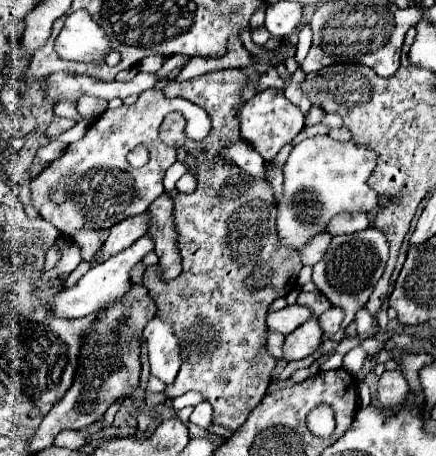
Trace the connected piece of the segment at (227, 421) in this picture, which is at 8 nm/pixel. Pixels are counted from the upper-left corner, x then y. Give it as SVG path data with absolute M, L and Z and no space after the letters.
M222 69L222 71L212 71L212 73L200 75L200 77L194 77L194 79L190 79L190 81L182 81L182 83L170 81L170 83L168 83L166 95L168 95L168 97L182 97L182 99L188 99L188 101L192 101L192 103L204 107L206 113L208 113L208 117L212 119L212 129L209 135L201 141L189 139L183 132L186 121L179 112L168 114L160 126L159 136L166 145L174 148L182 147L198 159L198 187L196 187L194 193L174 199L174 227L176 227L176 231L178 231L178 249L180 249L180 257L182 257L182 273L180 273L176 279L172 279L172 281L162 281L162 279L158 279L156 267L150 267L150 269L144 273L144 287L150 291L150 297L156 301L156 307L158 307L158 313L156 313L156 315L170 321L170 325L172 325L176 337L180 339L180 349L182 349L182 353L184 353L184 365L180 367L180 373L178 373L176 381L174 381L172 385L166 385L166 391L164 391L166 397L174 399L174 397L180 397L180 395L184 395L184 393L188 393L188 391L198 391L198 393L214 407L212 423L222 425L222 427L226 427L226 429L230 429L230 431L236 431L236 429L246 421L248 413L252 413L252 409L254 409L254 407L262 401L262 397L266 395L266 389L268 389L268 385L270 385L270 373L272 373L272 369L274 369L274 365L276 365L276 359L270 357L268 351L266 351L266 347L264 347L264 339L266 339L266 311L268 311L268 305L270 305L274 299L286 297L286 295L296 287L296 279L298 279L298 273L300 273L300 269L302 269L302 263L300 263L298 253L296 253L294 249L290 249L290 247L286 247L286 245L280 243L280 237L278 237L278 231L276 231L276 213L278 213L278 211L276 211L276 201L274 201L272 187L270 187L268 179L266 179L266 177L258 179L258 177L254 177L254 175L248 175L244 169L238 169L238 167L228 165L228 163L224 163L224 161L216 161L216 151L220 151L220 149L222 149L224 145L228 145L228 143L234 143L234 141L239 141L241 139L240 131L238 131L238 121L236 121L236 113L238 113L238 109L240 109L240 103L244 103L244 101L240 99L240 89L242 89L244 85L246 85L246 75L244 75L240 69Z

